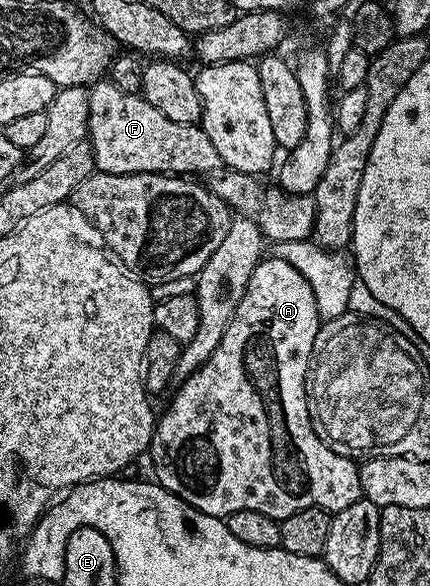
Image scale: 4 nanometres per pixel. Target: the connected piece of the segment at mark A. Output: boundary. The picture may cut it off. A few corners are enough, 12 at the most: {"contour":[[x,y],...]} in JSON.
{"contour":[[278,254],[155,421],[159,485],[225,518],[337,513],[307,405],[321,317]]}

